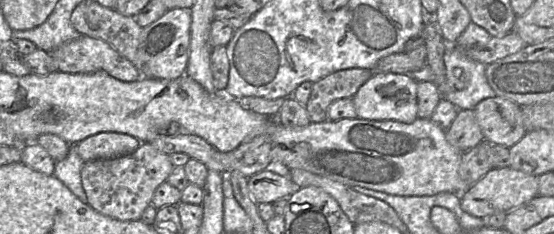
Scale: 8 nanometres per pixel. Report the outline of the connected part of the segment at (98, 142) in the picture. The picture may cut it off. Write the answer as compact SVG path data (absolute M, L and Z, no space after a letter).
M100 132L91 135L75 145L84 162L110 159L133 153L141 142L129 135L118 132Z

